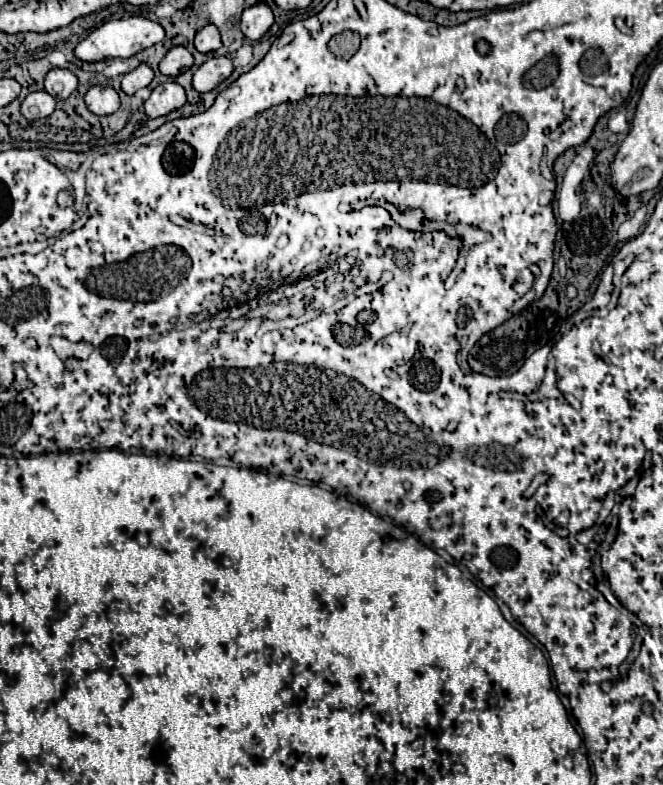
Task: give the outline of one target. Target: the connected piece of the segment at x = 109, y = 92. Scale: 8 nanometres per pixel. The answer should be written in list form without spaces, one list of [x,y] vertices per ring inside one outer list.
[[[95,86],[85,94],[87,108],[97,116],[109,116],[119,110],[119,94],[113,88]]]

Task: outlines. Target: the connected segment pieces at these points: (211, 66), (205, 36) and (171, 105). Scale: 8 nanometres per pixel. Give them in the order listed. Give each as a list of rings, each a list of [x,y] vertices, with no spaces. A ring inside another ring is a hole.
[[[225,56],[211,58],[193,74],[193,88],[201,94],[211,92],[223,80],[227,80],[231,76],[231,72],[233,72],[233,64],[229,58],[225,58]]]
[[[209,24],[205,26],[203,30],[197,32],[195,36],[195,48],[201,52],[201,54],[209,54],[209,52],[215,52],[219,50],[223,44],[221,44],[221,36],[219,36],[219,30]]]
[[[177,82],[159,84],[151,96],[145,100],[145,114],[147,118],[167,116],[173,110],[179,110],[185,104],[185,90]]]

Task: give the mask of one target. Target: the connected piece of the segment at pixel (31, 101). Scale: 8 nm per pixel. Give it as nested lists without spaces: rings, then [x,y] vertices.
[[[31,92],[23,104],[21,104],[21,114],[27,120],[45,120],[51,116],[55,110],[55,98],[49,96],[47,92]]]

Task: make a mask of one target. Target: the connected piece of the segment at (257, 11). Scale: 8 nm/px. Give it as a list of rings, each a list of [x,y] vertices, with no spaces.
[[[255,4],[251,8],[245,8],[243,10],[243,16],[241,16],[241,32],[257,42],[271,26],[273,26],[273,12],[267,4]]]

